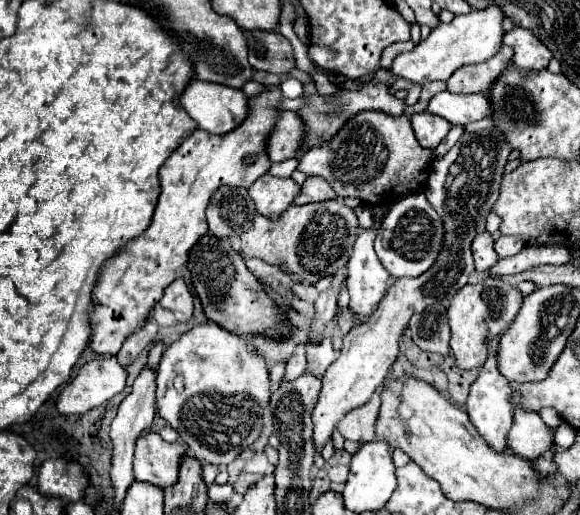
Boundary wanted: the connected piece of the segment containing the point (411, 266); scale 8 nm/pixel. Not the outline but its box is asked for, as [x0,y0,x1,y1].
[375,191,445,277]

